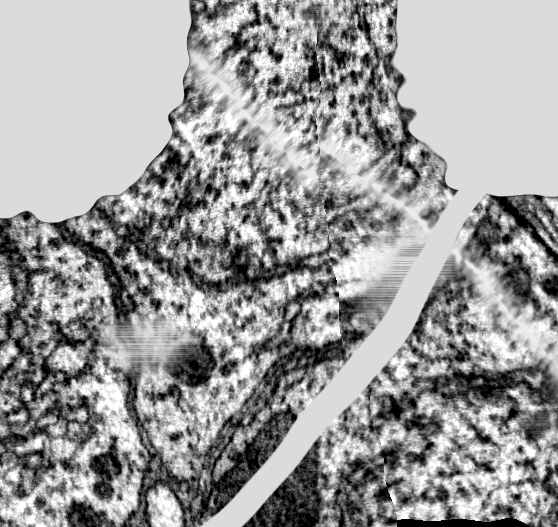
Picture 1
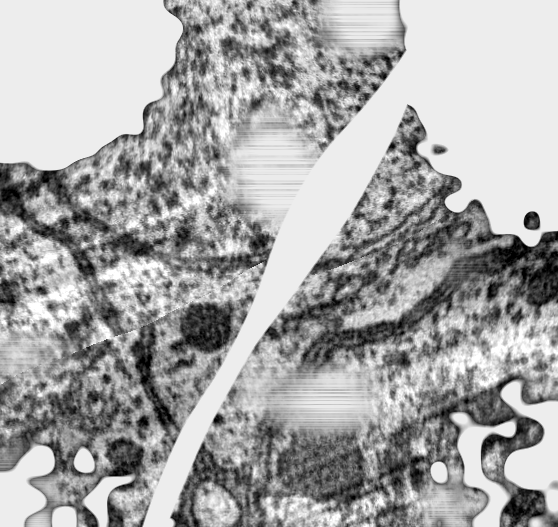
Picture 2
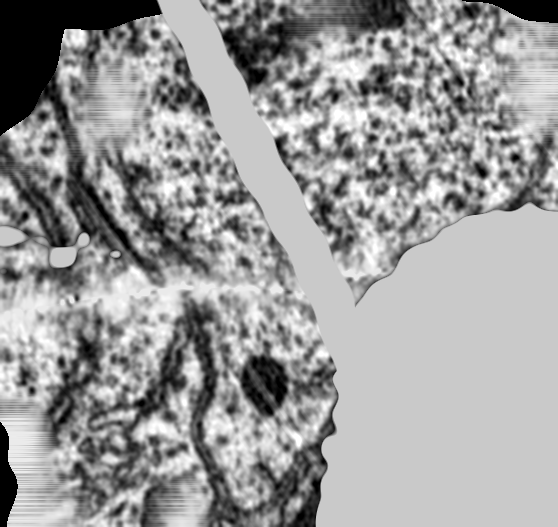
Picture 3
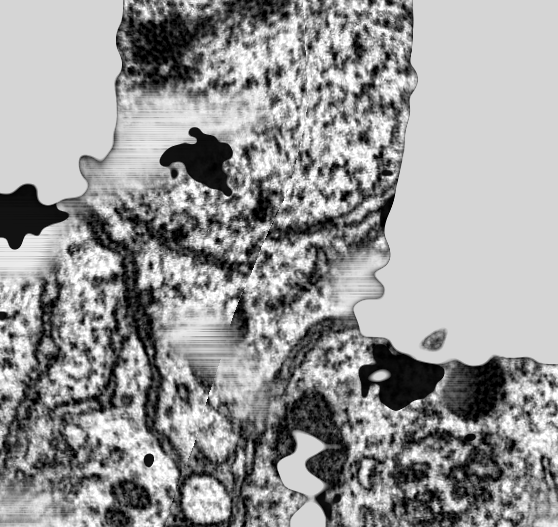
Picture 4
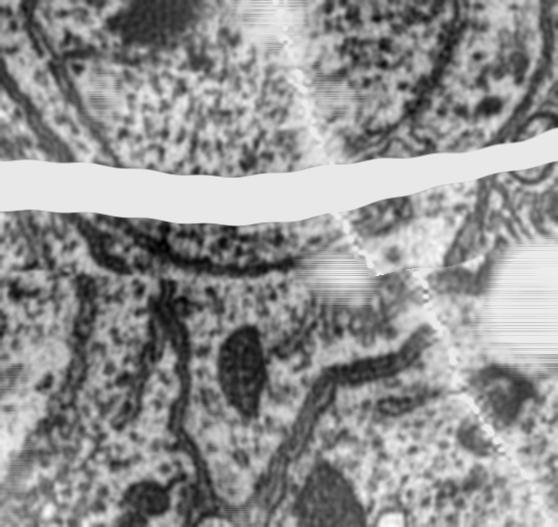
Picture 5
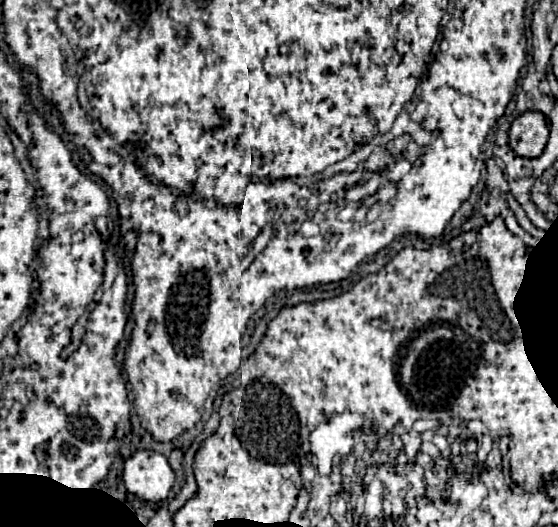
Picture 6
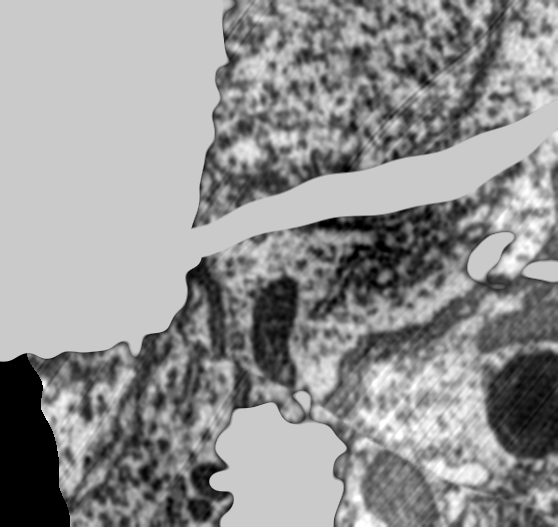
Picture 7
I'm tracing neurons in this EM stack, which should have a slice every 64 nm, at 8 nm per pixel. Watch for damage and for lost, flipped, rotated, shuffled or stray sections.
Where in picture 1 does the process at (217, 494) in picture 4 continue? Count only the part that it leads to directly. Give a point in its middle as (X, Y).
(165, 512)

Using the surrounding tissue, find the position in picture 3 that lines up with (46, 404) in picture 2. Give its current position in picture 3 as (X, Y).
(79, 447)

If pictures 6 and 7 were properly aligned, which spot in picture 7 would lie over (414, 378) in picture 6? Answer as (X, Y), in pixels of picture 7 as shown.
(511, 419)

